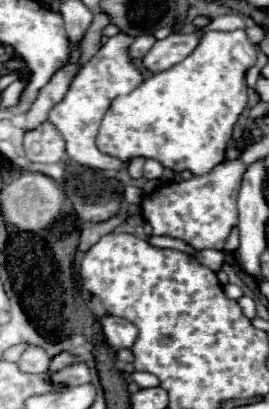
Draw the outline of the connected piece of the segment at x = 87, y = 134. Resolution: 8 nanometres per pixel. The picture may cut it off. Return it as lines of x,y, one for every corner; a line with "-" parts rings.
125,34
111,36
107,44
101,46
99,52
73,78
65,98
49,114
49,122
55,126
55,130
59,130
59,134
65,140
67,156
81,166
89,166
93,170
125,170
127,168
127,164
119,162
117,158
101,154
95,146
95,136
107,108
111,106
111,100
117,94
129,94
143,82
143,74
131,64
131,58
127,56
127,48
131,42
133,38

